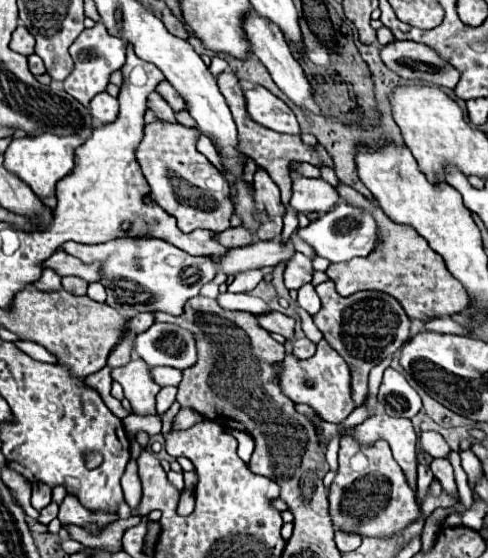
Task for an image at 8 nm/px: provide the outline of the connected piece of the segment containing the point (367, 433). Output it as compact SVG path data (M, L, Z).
M376 413L374 417L366 419L364 423L354 425L354 427L348 427L348 429L342 429L340 425L334 425L334 423L326 423L322 417L320 417L318 423L322 423L322 435L326 435L326 443L328 443L330 439L334 439L334 437L346 437L346 435L350 435L352 439L356 439L356 441L362 443L362 445L374 445L374 443L380 441L380 439L388 441L396 463L402 467L402 471L404 471L404 475L406 475L406 479L408 479L408 485L410 485L412 489L416 489L416 475L418 475L418 473L416 473L416 469L418 469L416 439L418 439L418 435L416 435L416 431L414 431L410 419L398 419L398 417L390 417L390 415L386 415L386 413Z

